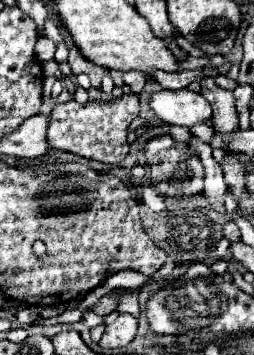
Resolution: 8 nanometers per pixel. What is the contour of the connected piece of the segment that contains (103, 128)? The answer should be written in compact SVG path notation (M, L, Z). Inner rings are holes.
M124 94L122 98L112 98L110 102L88 100L84 106L76 100L56 104L50 112L48 124L48 144L50 148L78 154L82 158L98 160L104 164L120 164L128 154L128 126L138 116L140 104L136 94Z

